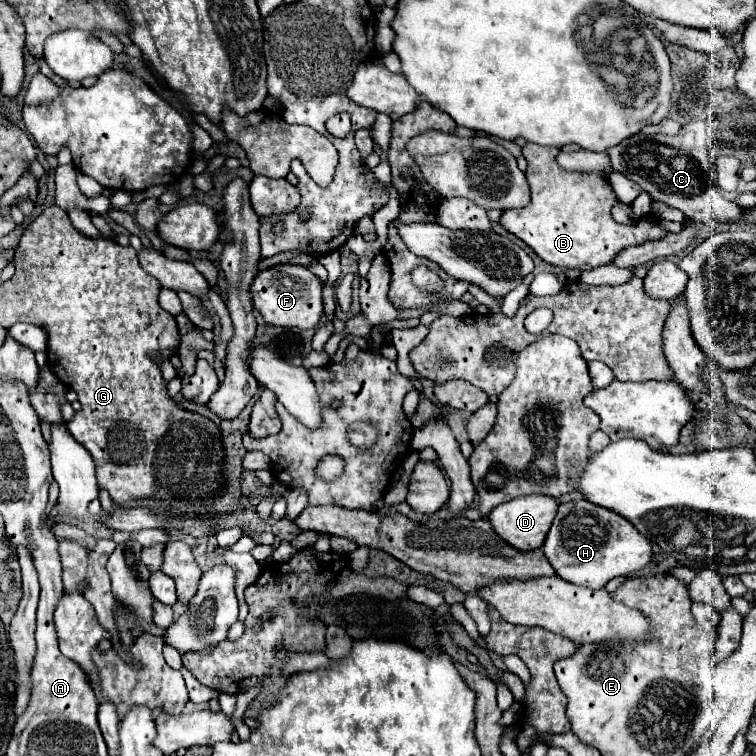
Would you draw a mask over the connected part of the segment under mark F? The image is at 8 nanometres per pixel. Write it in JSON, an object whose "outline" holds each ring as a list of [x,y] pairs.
{"outline":[[[280,264],[278,268],[268,268],[258,272],[250,286],[252,302],[256,310],[268,324],[284,328],[316,328],[322,314],[322,284],[320,280],[304,266]]]}

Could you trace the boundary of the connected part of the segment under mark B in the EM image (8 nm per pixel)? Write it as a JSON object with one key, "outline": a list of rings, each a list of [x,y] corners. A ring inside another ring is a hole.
{"outline":[[[526,144],[522,154],[527,160],[525,175],[532,198],[530,204],[520,210],[504,210],[500,224],[526,242],[544,262],[562,268],[590,270],[610,264],[626,246],[666,236],[666,230],[652,218],[642,218],[630,226],[614,222],[610,210],[616,202],[616,194],[608,178],[594,172],[568,172],[560,168],[556,164],[558,148]]]}

